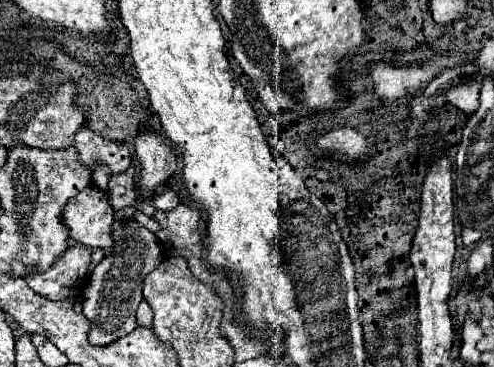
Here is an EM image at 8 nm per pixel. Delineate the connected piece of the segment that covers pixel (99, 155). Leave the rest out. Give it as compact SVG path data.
M86 126L82 130L78 130L74 148L78 150L82 162L90 170L96 166L96 162L106 164L112 170L112 174L124 172L130 166L130 150L126 144L106 140Z

